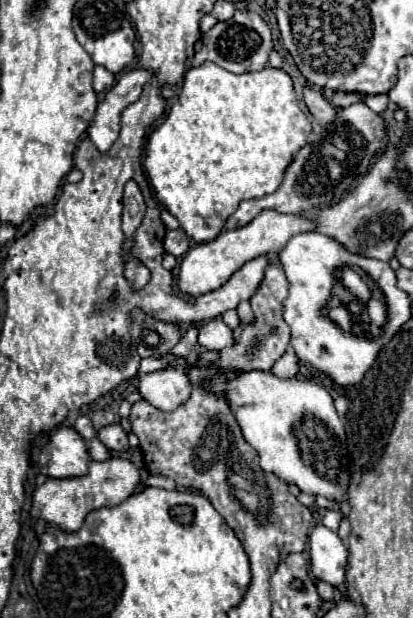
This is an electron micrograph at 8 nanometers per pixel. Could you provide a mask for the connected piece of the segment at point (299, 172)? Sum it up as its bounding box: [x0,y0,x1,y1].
[226,103,386,229]

